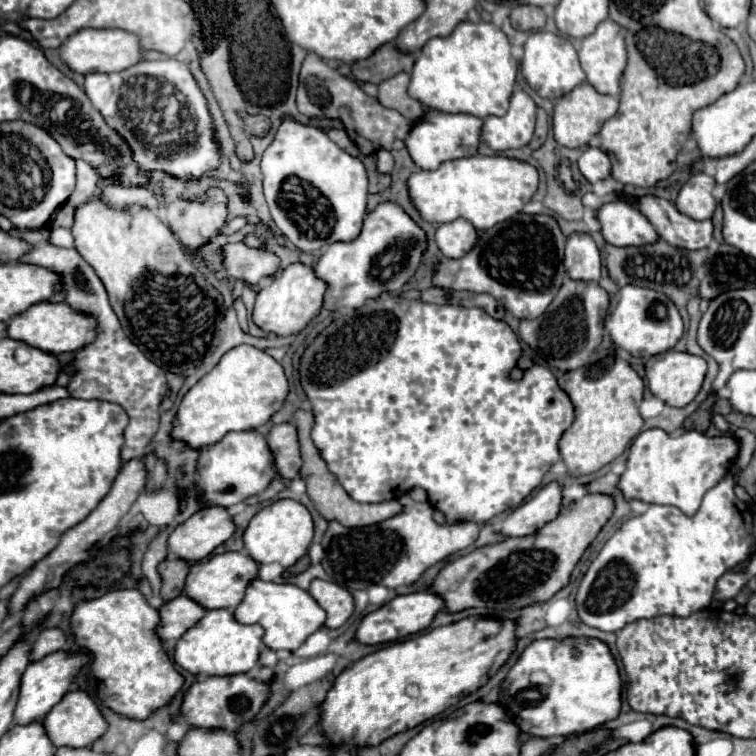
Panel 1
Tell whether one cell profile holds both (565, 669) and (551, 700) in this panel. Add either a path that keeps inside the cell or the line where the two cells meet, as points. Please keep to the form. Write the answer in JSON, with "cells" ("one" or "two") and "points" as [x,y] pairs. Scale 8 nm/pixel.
{"cells":"one","points":[[565,695]]}

